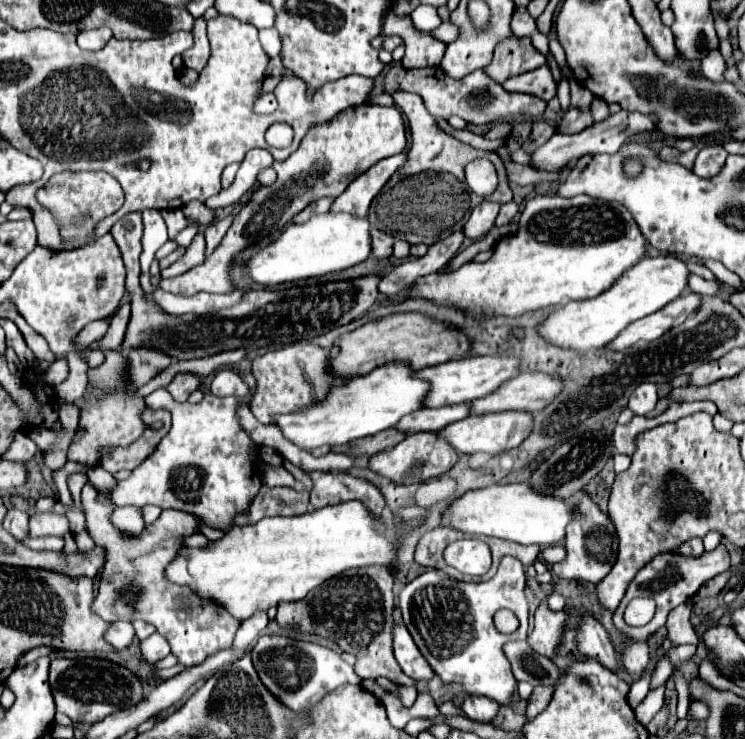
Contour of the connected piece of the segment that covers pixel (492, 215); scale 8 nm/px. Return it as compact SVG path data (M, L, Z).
M486 202L486 204L476 206L472 210L470 220L464 226L464 236L472 238L472 240L478 240L478 238L486 236L494 226L498 210L500 210L500 204L494 204L494 202Z

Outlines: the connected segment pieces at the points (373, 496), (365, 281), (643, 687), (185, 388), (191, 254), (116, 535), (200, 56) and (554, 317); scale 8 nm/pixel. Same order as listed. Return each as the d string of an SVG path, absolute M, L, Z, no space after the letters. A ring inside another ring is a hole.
M312 470L306 472L312 478L312 490L310 490L310 504L314 510L324 508L326 504L346 502L346 500L360 500L376 514L382 512L386 500L378 486L364 478L356 478L346 472L320 472Z
M130 212L122 220L118 220L110 234L114 236L126 266L126 290L130 292L132 304L132 318L126 330L124 348L158 348L170 354L176 360L190 360L190 358L204 358L218 354L222 350L232 348L248 348L256 350L262 346L278 346L278 344L292 344L298 340L310 340L320 336L334 326L344 326L360 316L364 316L378 300L378 284L382 276L368 274L354 280L340 280L340 282L322 282L322 284L304 284L304 286L290 286L282 290L274 288L260 288L250 290L242 304L212 310L206 316L196 314L182 314L172 316L166 314L158 304L146 302L144 292L140 288L140 252L142 252L142 218L140 212Z
M648 670L646 674L642 674L642 678L640 680L636 680L634 684L632 684L632 688L630 688L630 692L628 692L628 702L630 702L630 706L634 709L644 698L646 698L646 694L650 692L650 680L652 680L653 671Z
M178 374L168 386L166 390L172 394L172 398L176 402L186 402L188 396L202 384L204 378L198 378L198 376L192 376L192 374Z
M198 232L194 236L194 240L190 242L190 246L186 248L186 254L174 262L170 268L162 270L162 278L174 278L174 276L180 276L184 272L188 272L190 268L198 266L204 262L204 248L206 248L206 242L204 242L204 232Z
M90 482L84 486L82 510L86 516L86 530L94 544L102 546L106 552L100 590L94 600L96 614L106 622L144 620L156 626L182 666L196 666L198 662L204 662L206 656L214 654L214 650L232 646L240 620L236 620L222 604L200 598L188 586L174 584L164 574L166 566L184 548L184 538L200 532L200 526L204 526L202 518L182 510L164 510L162 516L156 522L146 524L140 534L128 534L112 524L110 516L114 508L114 504L98 500L98 490L92 488Z
M198 18L198 20L196 20L192 34L194 34L194 46L182 54L182 60L184 60L184 66L186 66L186 68L192 68L192 70L200 72L200 70L206 66L208 56L210 56L204 18Z
M674 254L646 256L638 266L630 268L610 290L600 294L598 298L568 302L560 308L554 308L550 316L540 324L538 332L556 346L582 350L594 350L610 344L626 326L632 322L662 310L668 302L682 296L688 288L690 268L686 258L678 258Z

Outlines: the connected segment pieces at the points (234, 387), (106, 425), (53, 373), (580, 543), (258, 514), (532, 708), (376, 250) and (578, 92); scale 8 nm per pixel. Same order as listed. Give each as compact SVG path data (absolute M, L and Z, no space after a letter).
M222 368L214 374L214 380L210 384L210 390L214 396L246 396L248 386L240 380L240 376L228 368Z
M106 352L106 362L100 368L90 370L90 386L98 386L108 390L108 396L100 402L84 402L82 404L82 414L80 414L80 426L84 428L84 436L78 444L72 444L68 448L68 460L82 462L88 466L96 466L100 458L100 450L108 446L128 446L134 442L142 432L144 432L144 422L140 420L140 412L146 408L144 400L130 398L134 390L126 390L126 378L124 378L124 368L126 368L126 356L120 352Z
M58 358L50 368L48 368L48 378L50 378L50 384L52 386L58 386L60 382L64 382L70 374L70 368L68 368L68 362L66 358Z
M584 494L580 498L580 510L584 514L582 522L572 522L570 530L566 530L566 558L558 564L552 564L552 570L558 578L564 580L580 580L590 582L602 580L608 574L608 568L614 566L618 554L618 536L614 534L614 526L606 514Z
M262 486L252 504L234 516L238 526L256 524L266 516L298 516L308 512L308 492L296 492L294 488L268 488Z
M548 684L548 686L536 686L534 688L534 692L530 696L530 702L528 702L528 712L526 712L528 720L532 720L538 712L542 712L548 706L548 702L552 698L552 692L554 692L552 684Z
M372 230L372 254L376 258L390 258L392 256L392 246L394 246L394 238L388 236L382 230Z
M574 76L570 78L570 90L572 90L572 104L578 106L578 108L588 108L592 104L592 98L594 94L588 92L588 88L584 88Z

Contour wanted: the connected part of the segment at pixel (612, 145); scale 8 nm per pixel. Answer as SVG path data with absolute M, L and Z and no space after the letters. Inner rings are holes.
M620 110L618 114L610 114L606 120L592 124L590 128L582 130L580 134L554 134L544 146L540 146L530 158L536 170L548 170L548 172L560 172L570 160L580 158L584 154L614 154L626 142L628 138L634 138L644 132L656 130L658 116L656 114L642 114L642 112L628 112Z

